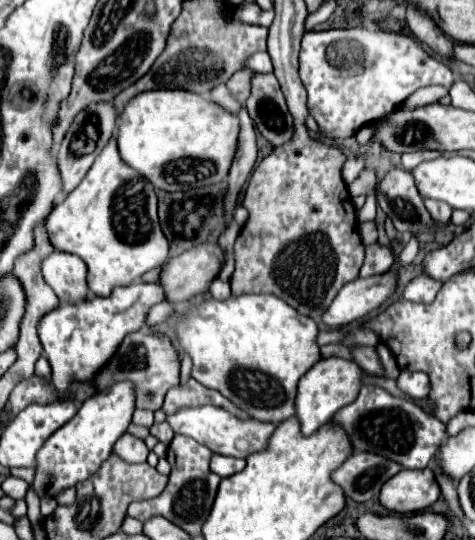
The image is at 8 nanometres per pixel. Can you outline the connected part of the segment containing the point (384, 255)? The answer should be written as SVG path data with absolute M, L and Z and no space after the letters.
M380 244L366 246L366 260L364 260L364 266L360 270L360 278L388 272L392 262L394 262L394 254L386 246L380 246Z

